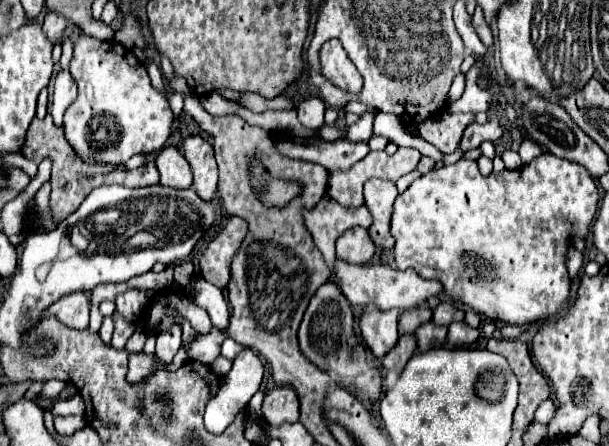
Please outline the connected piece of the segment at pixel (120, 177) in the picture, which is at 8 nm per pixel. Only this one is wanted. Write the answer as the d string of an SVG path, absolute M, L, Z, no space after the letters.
M48 114L44 120L34 118L30 122L30 128L26 132L26 140L20 148L22 156L28 160L34 160L36 164L42 162L44 158L50 158L52 162L52 194L50 194L50 212L54 222L64 220L64 216L68 216L70 212L74 212L80 202L88 196L88 192L92 188L104 186L104 184L120 184L120 186L128 186L128 188L140 188L140 186L152 186L158 184L158 168L156 164L150 160L146 164L142 164L136 170L126 170L124 166L112 166L112 164L88 164L82 156L78 156L74 152L74 148L70 146L70 142L64 136L64 128L56 126L52 116Z

